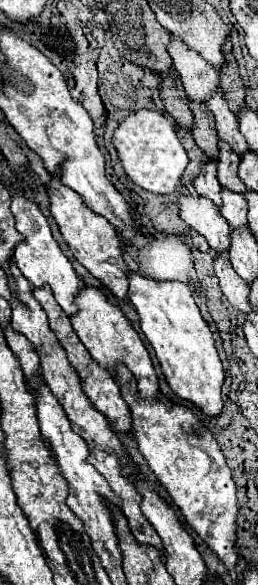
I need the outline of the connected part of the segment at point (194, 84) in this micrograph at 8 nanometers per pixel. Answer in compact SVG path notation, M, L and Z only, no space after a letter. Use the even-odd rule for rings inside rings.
M177 36L169 44L169 54L191 102L207 102L219 90L219 72Z

